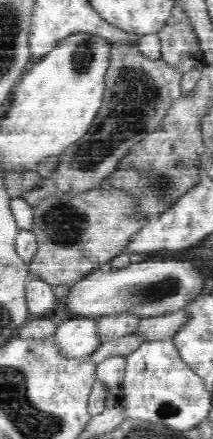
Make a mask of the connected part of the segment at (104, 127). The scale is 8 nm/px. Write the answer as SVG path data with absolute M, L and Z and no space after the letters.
M113 48L104 103L97 112L97 118L91 122L91 128L77 142L59 152L53 170L39 176L39 188L33 186L23 190L21 198L33 206L51 192L83 192L105 185L105 180L120 170L132 148L147 134L159 130L173 100L183 94L181 81L184 75L177 65L163 59L151 61L137 48L124 51Z

